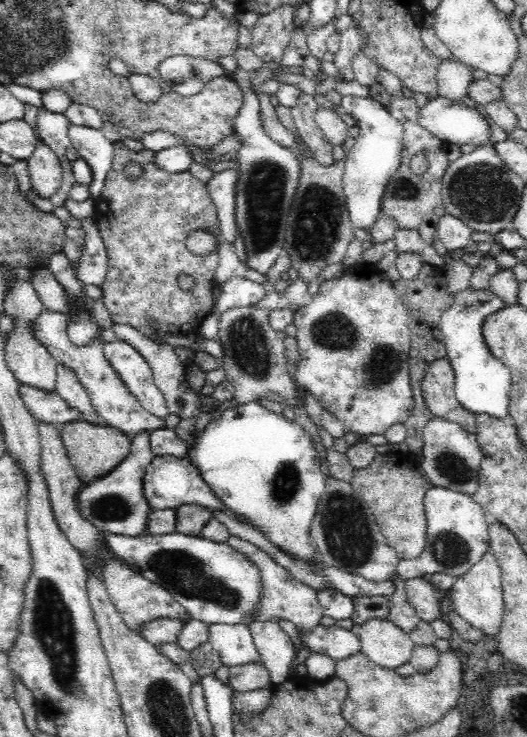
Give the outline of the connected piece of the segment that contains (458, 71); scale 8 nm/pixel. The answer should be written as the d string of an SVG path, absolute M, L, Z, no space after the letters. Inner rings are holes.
M439 58L436 66L438 94L450 100L461 100L474 80L470 68L454 58Z

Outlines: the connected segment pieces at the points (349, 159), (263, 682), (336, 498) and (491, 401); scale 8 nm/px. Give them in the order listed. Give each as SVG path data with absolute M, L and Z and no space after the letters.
M343 96L341 112L354 116L360 129L344 159L341 181L346 210L354 227L369 230L381 213L382 198L390 177L401 164L403 127L382 103L371 96Z
M248 662L248 664L233 666L228 672L229 684L238 692L248 692L248 690L273 685L270 671L261 662Z
M326 477L325 491L317 504L312 521L312 538L322 562L328 566L359 574L370 582L382 582L392 578L399 563L397 552L387 543L375 516L353 490L349 482Z
M468 287L453 295L450 308L443 311L438 324L445 341L446 359L455 372L455 394L460 404L474 414L488 414L500 420L509 420L511 372L490 353L484 339L484 322L505 306L504 299L490 287L484 290Z

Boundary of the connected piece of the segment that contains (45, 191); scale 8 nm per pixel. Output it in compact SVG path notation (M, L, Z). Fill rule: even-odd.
M38 142L34 152L26 161L31 180L31 192L49 199L62 184L60 159L46 143Z

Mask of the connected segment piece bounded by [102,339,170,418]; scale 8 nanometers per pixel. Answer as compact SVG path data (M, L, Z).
M120 339L104 341L102 347L109 366L136 401L158 418L168 416L170 412L167 403L162 392L154 385L154 377L145 359Z

